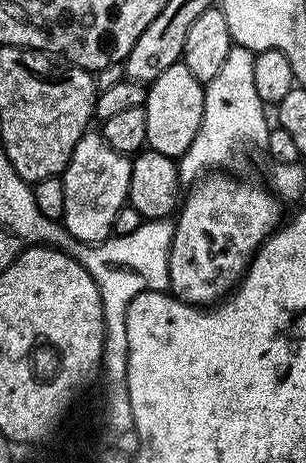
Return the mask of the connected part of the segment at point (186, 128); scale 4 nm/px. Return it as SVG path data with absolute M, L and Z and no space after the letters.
M184 63L168 67L164 75L149 82L146 91L145 111L148 115L148 135L146 144L160 155L168 155L175 159L182 157L188 147L192 147L192 139L196 139L196 131L200 131L200 119L204 119L203 82L188 71Z

